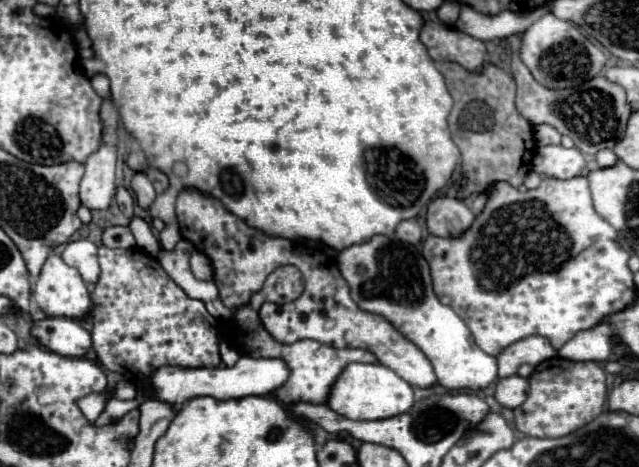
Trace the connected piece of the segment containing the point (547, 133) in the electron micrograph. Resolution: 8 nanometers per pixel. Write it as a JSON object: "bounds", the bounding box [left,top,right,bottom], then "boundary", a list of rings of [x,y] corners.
{"bounds":[534,124,560,146],"boundary":[[[540,124],[534,128],[534,138],[538,146],[548,146],[548,144],[560,144],[560,134],[548,124]]]}

